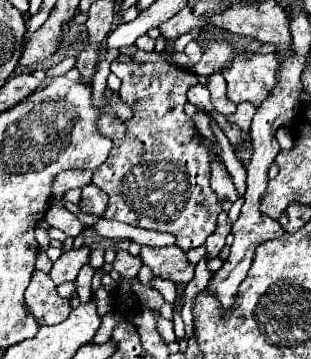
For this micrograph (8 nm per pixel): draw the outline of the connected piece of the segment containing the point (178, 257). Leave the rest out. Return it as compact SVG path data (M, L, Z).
M166 246L166 248L142 248L142 262L152 268L152 272L160 278L172 280L172 282L190 282L194 278L194 264L188 264L186 252L182 252L178 246Z

